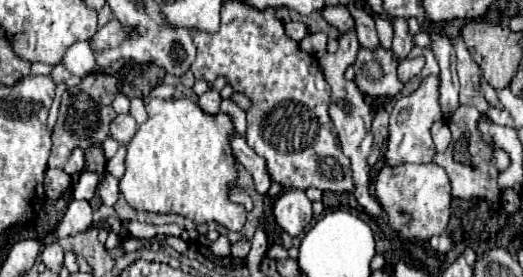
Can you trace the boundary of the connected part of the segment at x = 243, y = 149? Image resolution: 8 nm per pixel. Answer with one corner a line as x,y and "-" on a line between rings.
238,132
230,134
230,148
232,148
234,158
252,174
258,194
264,196
268,192
270,184
272,184
272,180
268,176
268,170
264,166
264,160
246,144
246,140

